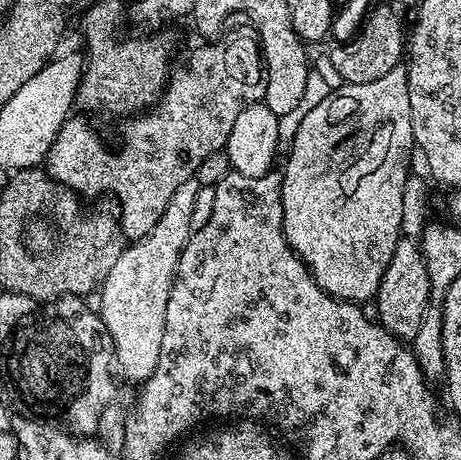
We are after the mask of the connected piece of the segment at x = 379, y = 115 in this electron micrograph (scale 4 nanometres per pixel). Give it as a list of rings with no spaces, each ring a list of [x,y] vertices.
[[[400,63],[388,71],[388,75],[380,75],[372,83],[356,83],[355,85],[339,84],[325,99],[324,103],[316,103],[312,111],[304,115],[300,123],[300,131],[296,131],[296,139],[288,150],[290,157],[286,161],[286,169],[282,173],[282,210],[284,211],[284,235],[294,248],[294,254],[306,264],[314,281],[328,294],[339,297],[342,301],[373,302],[378,295],[380,279],[396,251],[396,243],[403,236],[401,219],[403,218],[403,200],[405,181],[410,165],[410,152],[415,152],[414,136],[412,135],[412,115],[408,103],[408,75],[405,64]]]

